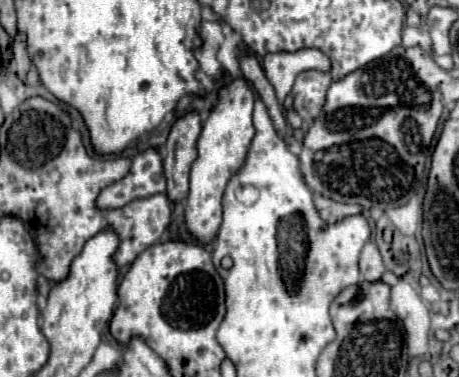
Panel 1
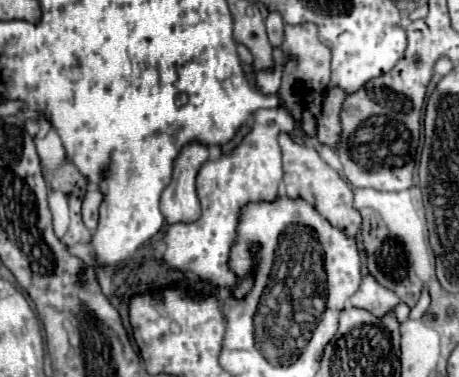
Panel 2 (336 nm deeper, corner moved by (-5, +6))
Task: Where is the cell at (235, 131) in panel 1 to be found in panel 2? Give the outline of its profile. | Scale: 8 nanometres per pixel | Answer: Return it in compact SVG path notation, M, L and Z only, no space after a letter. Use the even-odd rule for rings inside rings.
M282 108L260 110L254 114L254 126L244 142L230 154L216 162L202 164L196 180L202 216L194 224L172 224L166 230L166 250L162 262L178 272L191 272L216 288L226 288L234 298L244 298L254 286L256 264L248 276L238 276L230 270L230 250L236 242L236 226L240 212L248 202L274 202L282 182L282 152L278 150L278 134L294 130L292 116Z

